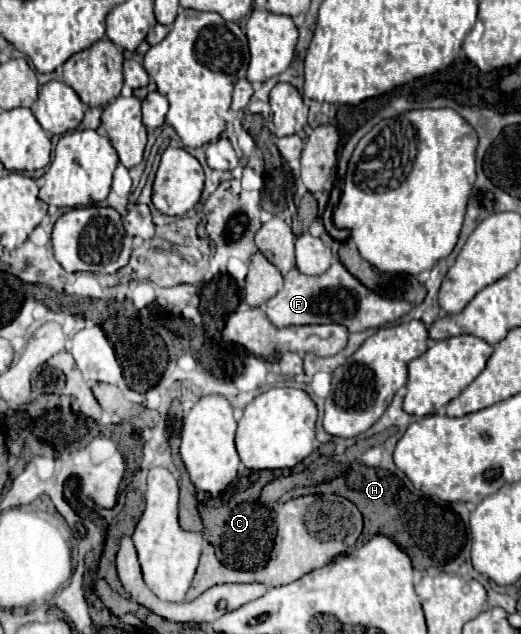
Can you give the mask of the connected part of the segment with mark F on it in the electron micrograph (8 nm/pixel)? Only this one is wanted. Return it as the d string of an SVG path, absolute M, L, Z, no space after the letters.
M334 261L330 265L328 271L324 271L322 275L304 275L300 273L296 267L290 269L284 277L284 287L280 293L276 293L268 303L266 303L266 315L268 319L272 319L272 323L276 327L288 327L288 325L316 325L316 323L340 323L346 325L350 333L354 331L366 331L366 329L374 329L386 323L396 321L398 317L406 315L412 309L412 303L404 301L404 299L388 299L382 297L370 289L366 289L340 261Z

